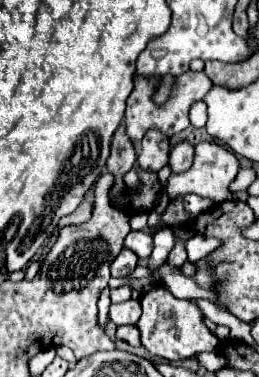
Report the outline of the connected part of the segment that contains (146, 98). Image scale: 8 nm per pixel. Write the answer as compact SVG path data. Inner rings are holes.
M185 72L183 76L177 76L173 86L171 86L171 94L167 98L167 102L163 104L157 104L153 102L153 94L155 94L155 88L159 86L159 78L157 76L139 76L135 74L135 86L133 86L133 92L127 100L127 110L125 110L125 126L127 126L127 134L131 136L133 142L139 142L143 138L143 134L151 128L157 128L161 130L163 134L167 136L173 136L175 132L181 132L189 126L189 108L201 100L213 86L213 82L207 78L205 72Z

